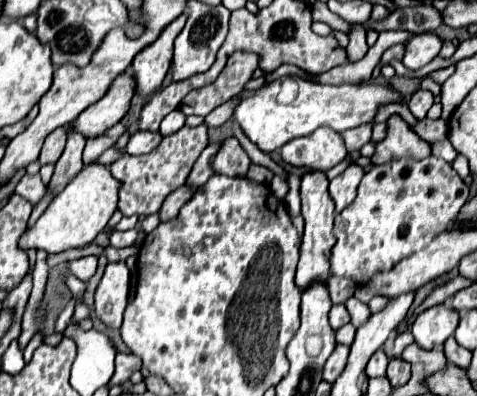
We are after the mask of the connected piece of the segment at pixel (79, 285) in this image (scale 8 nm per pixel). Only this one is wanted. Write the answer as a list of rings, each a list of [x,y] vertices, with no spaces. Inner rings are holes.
[[[72,274],[64,276],[64,282],[68,284],[70,292],[72,292],[72,294],[76,294],[76,296],[82,300],[82,296],[84,296],[84,290],[86,290],[86,284],[84,284],[84,282],[80,282],[80,280],[78,280],[76,276],[72,276]]]

